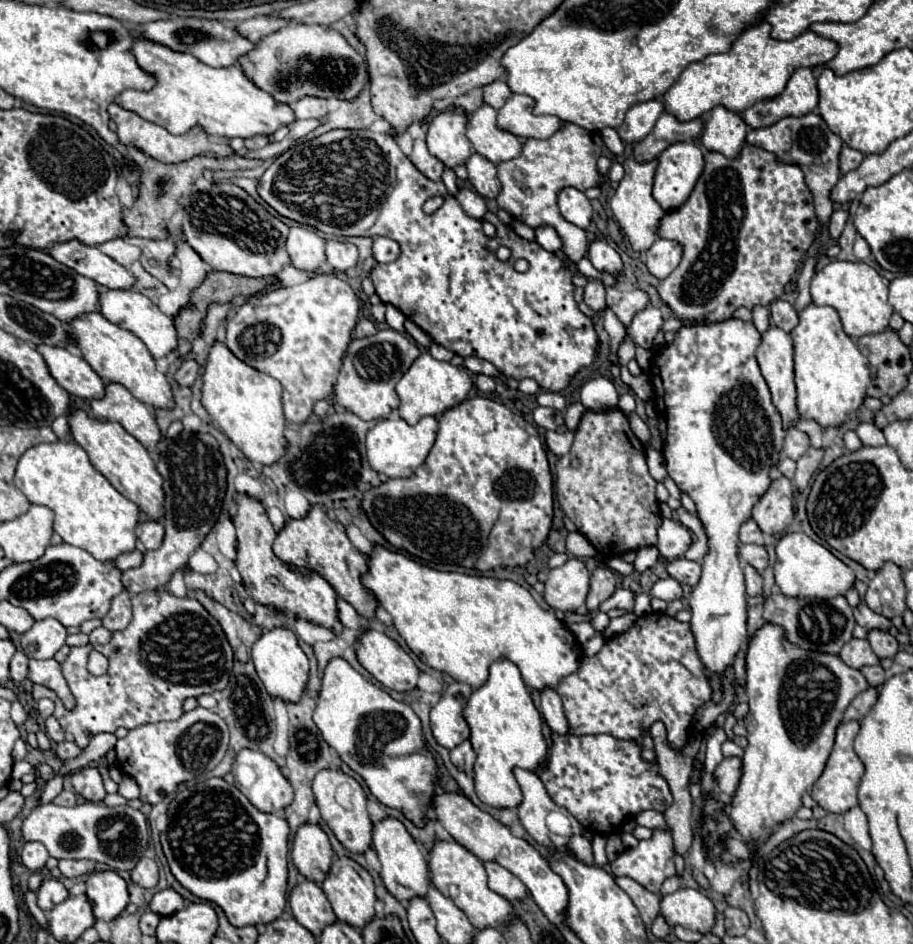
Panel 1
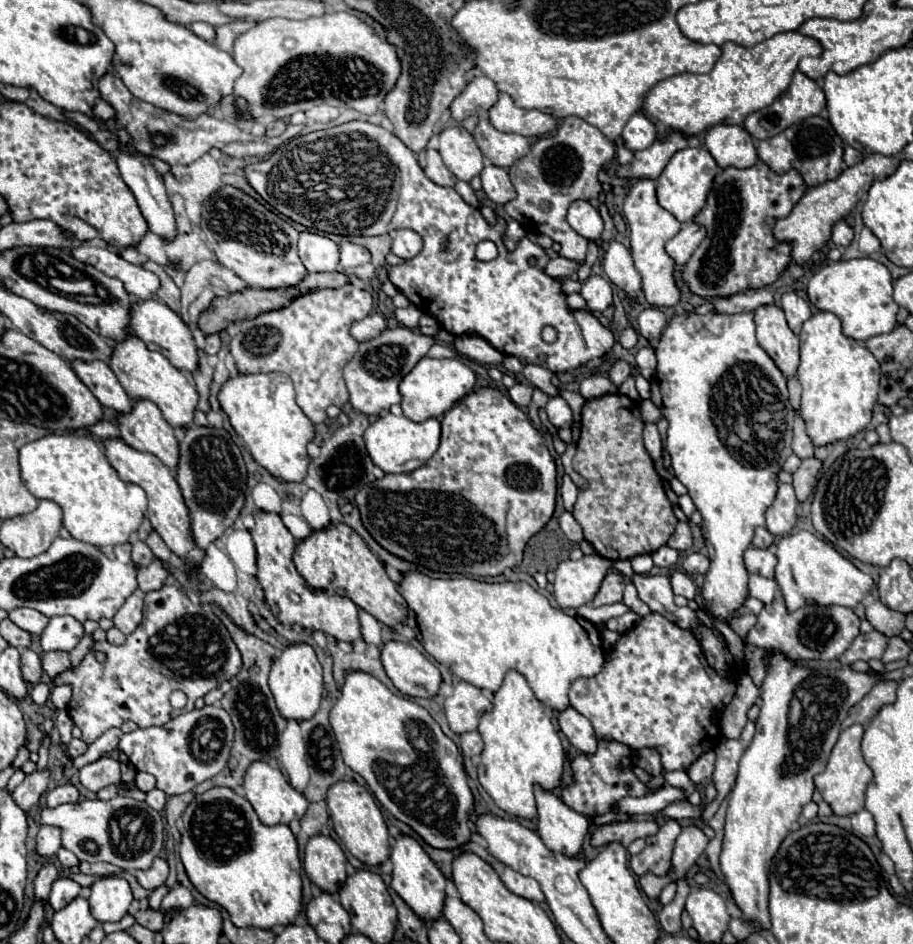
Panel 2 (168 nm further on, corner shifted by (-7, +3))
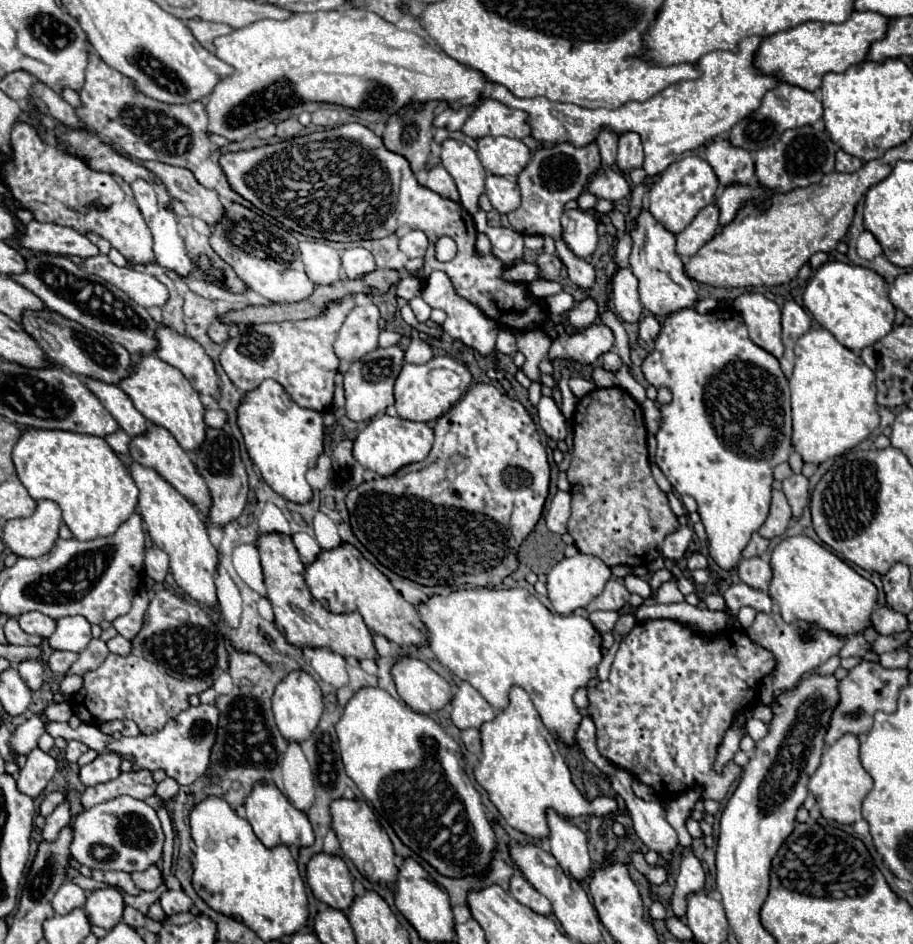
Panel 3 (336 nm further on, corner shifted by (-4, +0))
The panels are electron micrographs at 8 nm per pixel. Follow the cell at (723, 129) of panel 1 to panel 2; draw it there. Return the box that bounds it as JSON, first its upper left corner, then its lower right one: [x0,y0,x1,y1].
[705,125,757,169]

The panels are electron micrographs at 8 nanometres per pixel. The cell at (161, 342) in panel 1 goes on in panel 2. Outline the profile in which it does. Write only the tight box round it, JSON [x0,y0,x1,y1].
[131,299,197,373]

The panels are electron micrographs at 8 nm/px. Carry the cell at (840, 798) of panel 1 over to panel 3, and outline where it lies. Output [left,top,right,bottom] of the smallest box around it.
[808,734,872,824]

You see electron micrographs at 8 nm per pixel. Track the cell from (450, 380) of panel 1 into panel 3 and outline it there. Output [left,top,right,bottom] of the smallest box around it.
[394,356,472,422]

